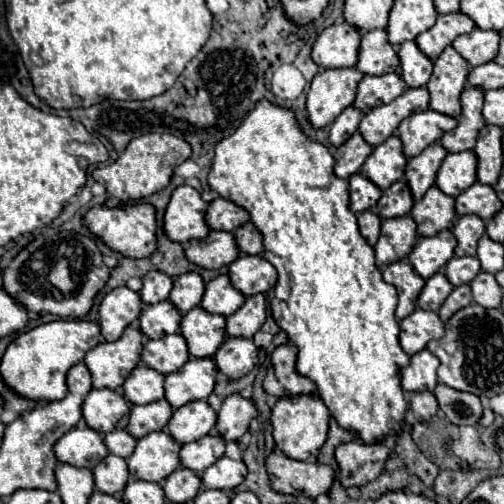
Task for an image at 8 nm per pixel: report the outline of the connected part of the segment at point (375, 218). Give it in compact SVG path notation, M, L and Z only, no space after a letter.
M376 210L360 212L358 214L358 226L360 226L360 232L366 238L366 242L370 246L374 246L378 236L380 236L380 216L376 214Z

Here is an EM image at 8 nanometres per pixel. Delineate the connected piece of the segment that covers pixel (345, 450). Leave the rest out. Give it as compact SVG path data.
M352 440L336 448L336 462L340 466L340 482L346 488L360 488L376 480L388 460L390 450L384 442L364 444L362 440Z

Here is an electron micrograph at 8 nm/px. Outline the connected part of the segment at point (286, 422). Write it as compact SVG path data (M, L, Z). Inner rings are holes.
M284 396L272 408L272 428L276 446L294 460L308 460L310 456L318 456L322 444L328 436L330 410L322 402L320 396Z

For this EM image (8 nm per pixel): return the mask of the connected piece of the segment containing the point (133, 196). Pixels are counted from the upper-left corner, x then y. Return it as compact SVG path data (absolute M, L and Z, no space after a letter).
M142 134L134 140L130 140L126 152L112 164L96 168L92 172L92 178L102 184L110 196L120 198L122 202L140 200L146 196L152 196L154 192L160 192L168 186L172 172L178 164L188 160L192 154L190 144L184 138L172 136L172 134Z

